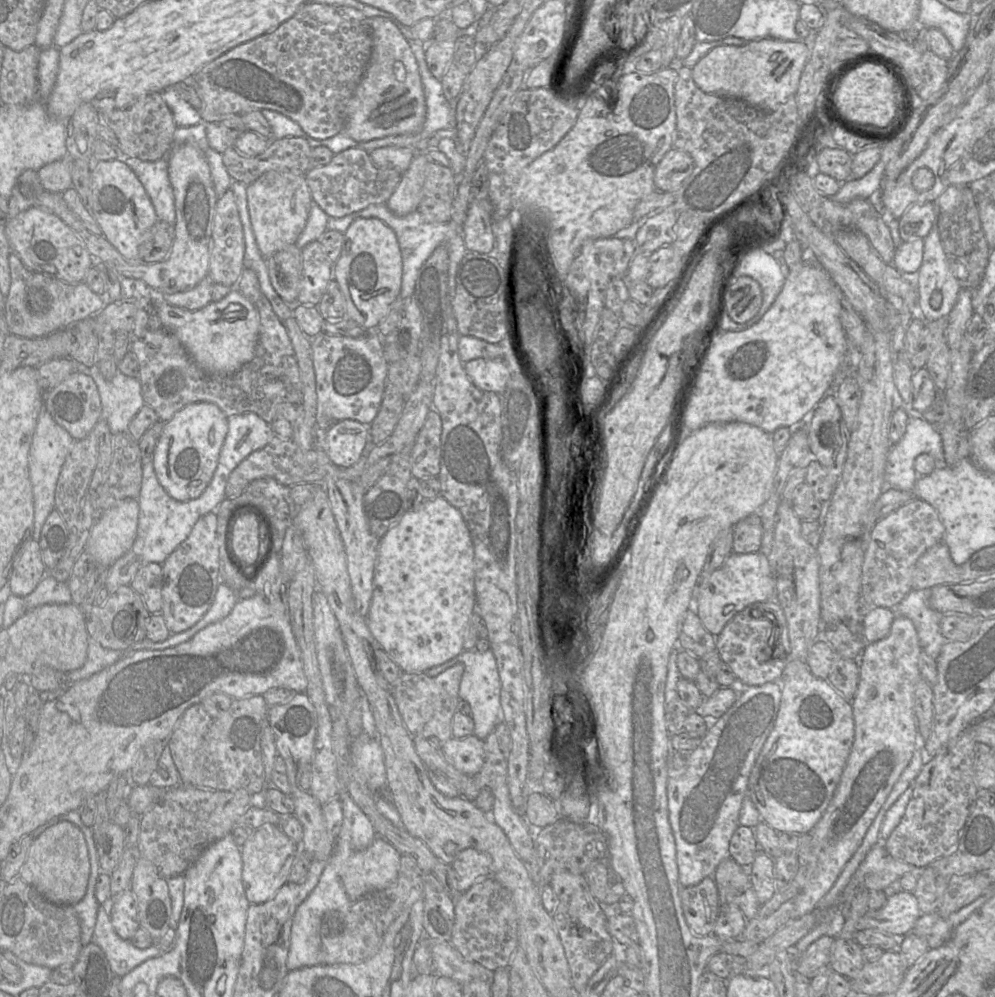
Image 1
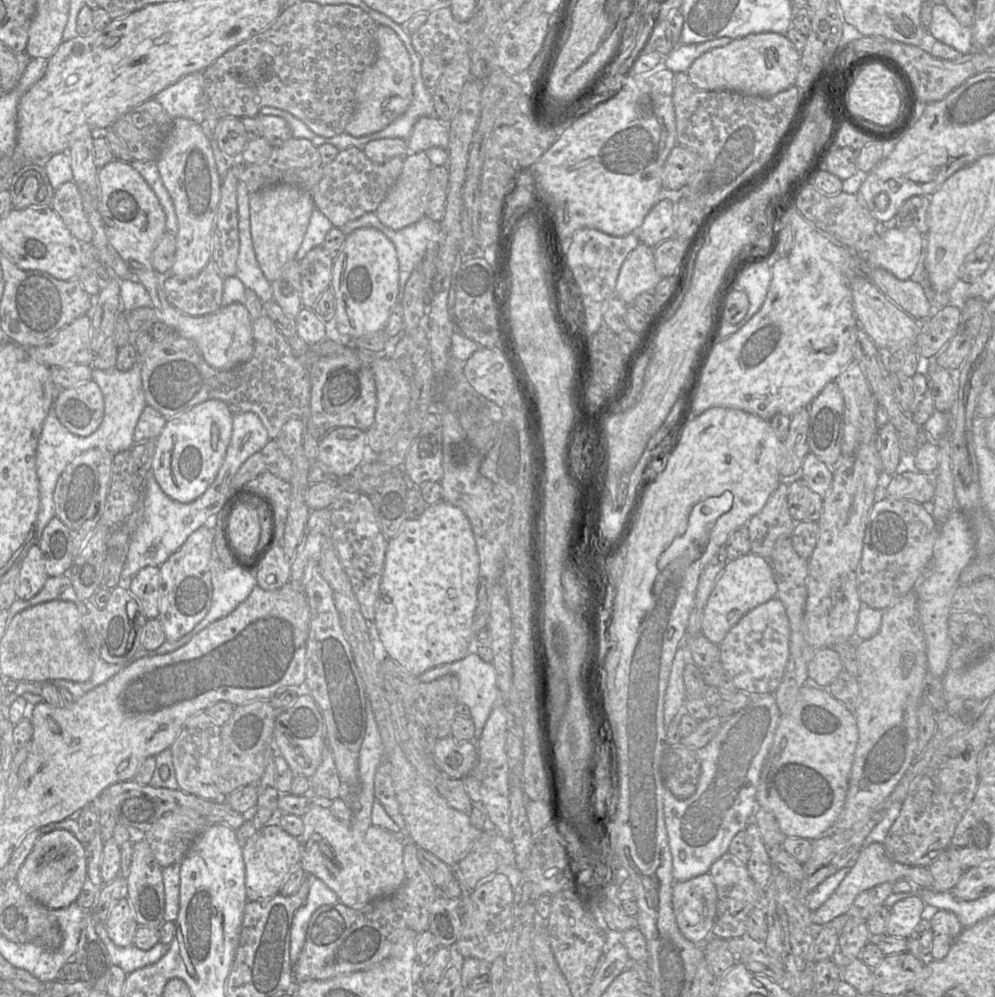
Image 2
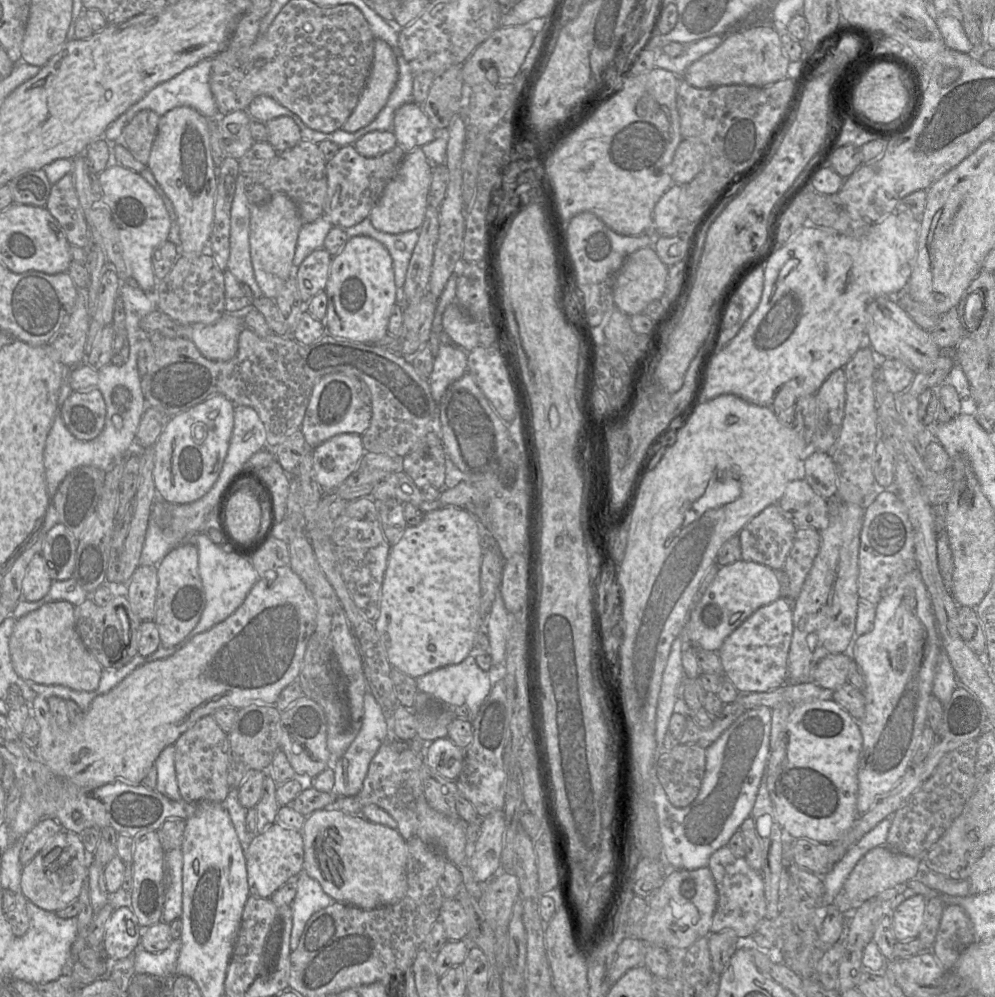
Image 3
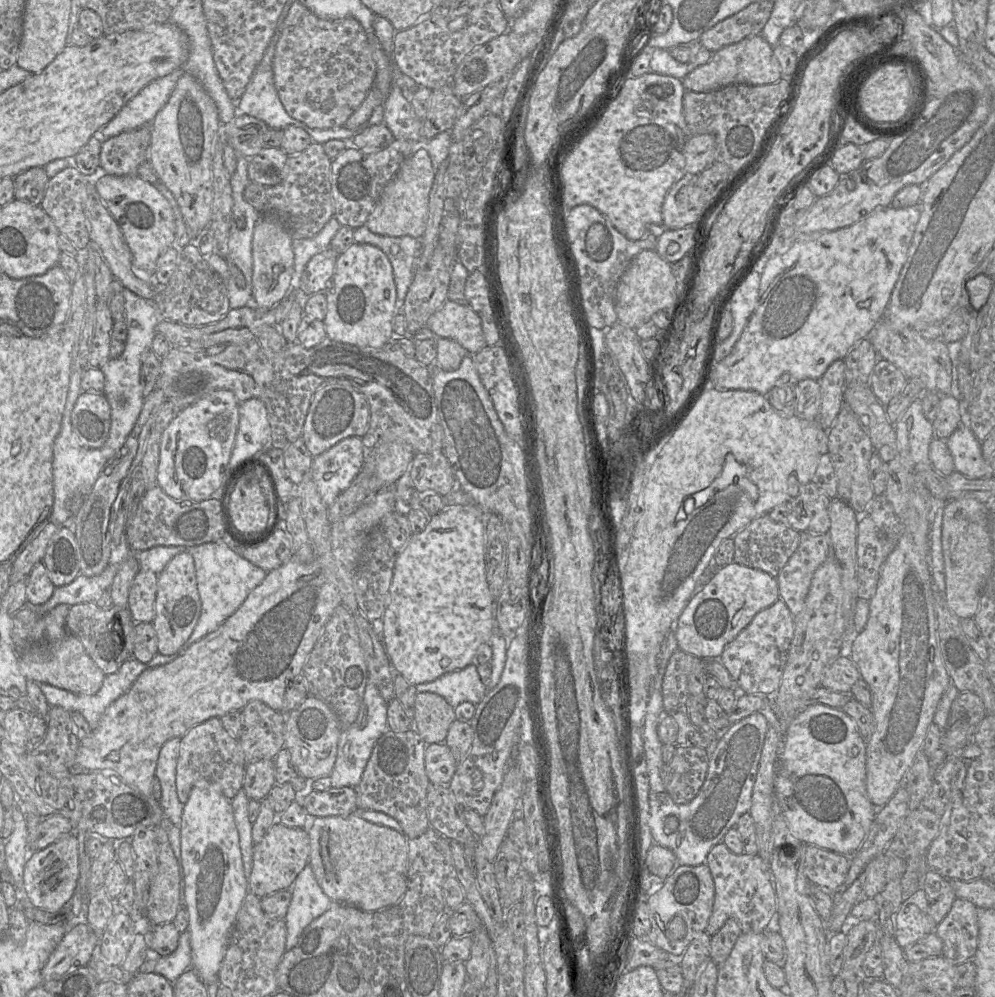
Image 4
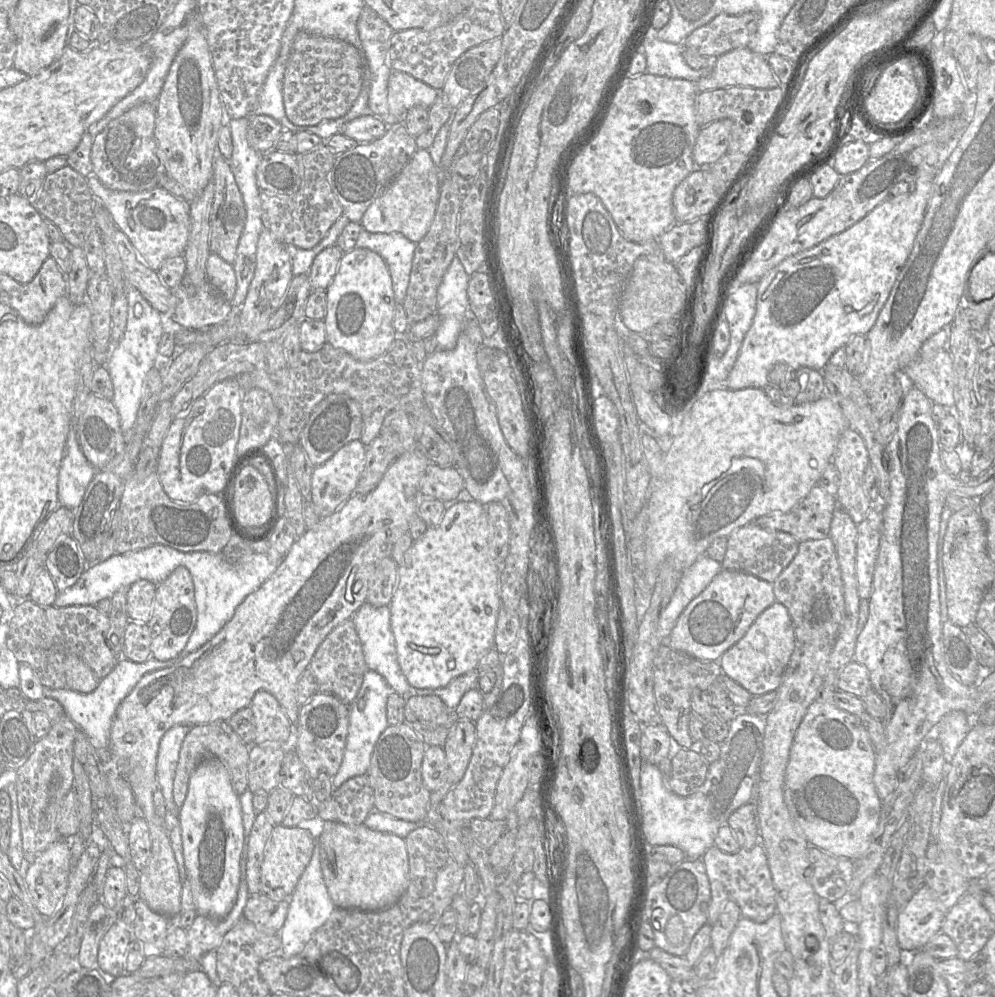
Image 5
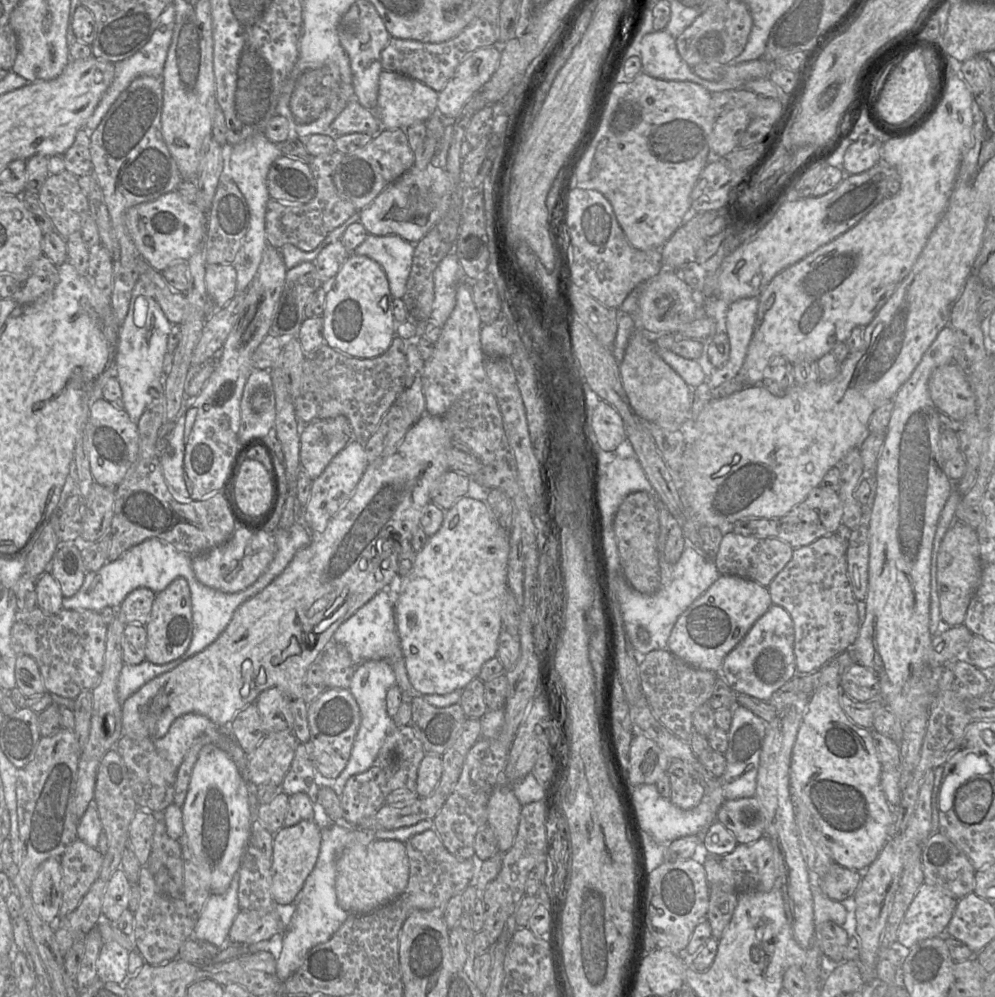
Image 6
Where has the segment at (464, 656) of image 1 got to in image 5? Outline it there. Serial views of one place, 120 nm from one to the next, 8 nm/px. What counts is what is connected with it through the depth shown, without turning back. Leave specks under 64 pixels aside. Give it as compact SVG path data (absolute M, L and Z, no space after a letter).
M475 669L454 678L447 686L436 689L417 689L412 687L408 696L435 695L441 698L450 711L455 711L463 695L478 688L480 674Z

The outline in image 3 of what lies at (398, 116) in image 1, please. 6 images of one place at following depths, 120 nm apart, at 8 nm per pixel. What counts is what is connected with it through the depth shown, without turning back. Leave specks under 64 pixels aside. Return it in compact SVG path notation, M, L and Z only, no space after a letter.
M376 39L371 73L354 111L342 127L344 131L354 133L376 118L394 89L398 74L392 48L384 40Z

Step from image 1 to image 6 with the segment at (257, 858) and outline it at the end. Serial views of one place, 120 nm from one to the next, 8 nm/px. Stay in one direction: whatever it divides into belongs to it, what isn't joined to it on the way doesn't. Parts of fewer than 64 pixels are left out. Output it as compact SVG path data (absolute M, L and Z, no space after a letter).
M303 820L291 827L283 826L274 834L270 891L275 904L295 903L316 864L320 846L321 828L313 820Z

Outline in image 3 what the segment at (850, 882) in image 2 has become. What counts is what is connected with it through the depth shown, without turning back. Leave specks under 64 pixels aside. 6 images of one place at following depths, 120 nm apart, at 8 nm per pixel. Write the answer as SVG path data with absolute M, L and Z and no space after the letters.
M886 845L875 847L858 861L832 904L841 913L857 910L866 901L877 897L884 890L918 878L920 873L921 860L896 853Z

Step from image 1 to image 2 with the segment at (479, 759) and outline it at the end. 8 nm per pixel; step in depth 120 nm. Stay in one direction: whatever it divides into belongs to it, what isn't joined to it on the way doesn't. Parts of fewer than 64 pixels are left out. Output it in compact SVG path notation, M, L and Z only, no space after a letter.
M451 735L438 739L432 751L432 760L447 777L463 779L477 763L476 743L457 741Z

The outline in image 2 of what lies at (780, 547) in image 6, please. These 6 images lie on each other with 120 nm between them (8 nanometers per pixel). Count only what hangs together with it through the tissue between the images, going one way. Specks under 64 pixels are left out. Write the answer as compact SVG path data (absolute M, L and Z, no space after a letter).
M782 482L764 508L748 522L751 553L770 559L777 541L791 537L796 522L789 512L788 486Z

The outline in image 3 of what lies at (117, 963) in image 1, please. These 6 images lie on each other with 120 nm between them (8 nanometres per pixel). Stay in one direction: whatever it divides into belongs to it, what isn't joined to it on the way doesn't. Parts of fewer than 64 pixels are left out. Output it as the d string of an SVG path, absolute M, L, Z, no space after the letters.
M172 940L170 946L160 953L149 953L142 948L134 952L135 974L145 974L162 980L172 980L176 975L176 964L181 940Z

